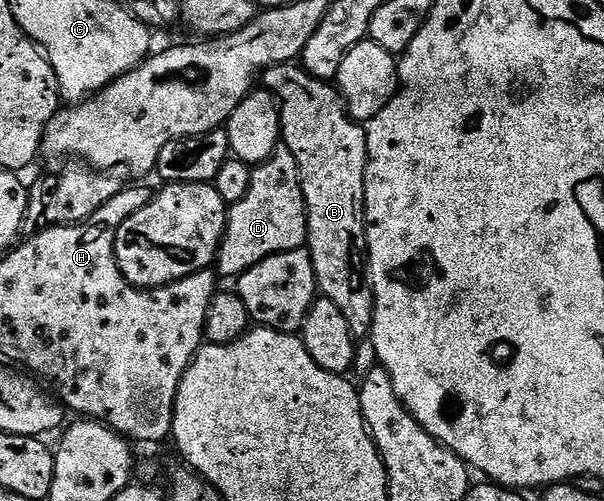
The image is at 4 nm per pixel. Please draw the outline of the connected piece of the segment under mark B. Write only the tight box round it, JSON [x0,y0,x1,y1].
[261,62,375,337]

